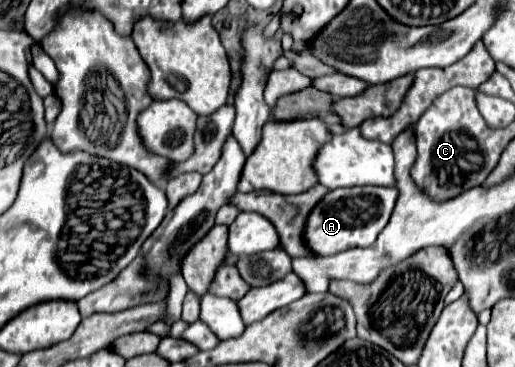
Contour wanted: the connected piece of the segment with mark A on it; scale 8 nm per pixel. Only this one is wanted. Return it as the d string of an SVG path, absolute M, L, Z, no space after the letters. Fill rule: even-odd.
M353 186L331 190L307 220L307 242L317 256L333 256L349 248L365 248L375 242L379 232L387 226L397 204L399 190L381 186Z

